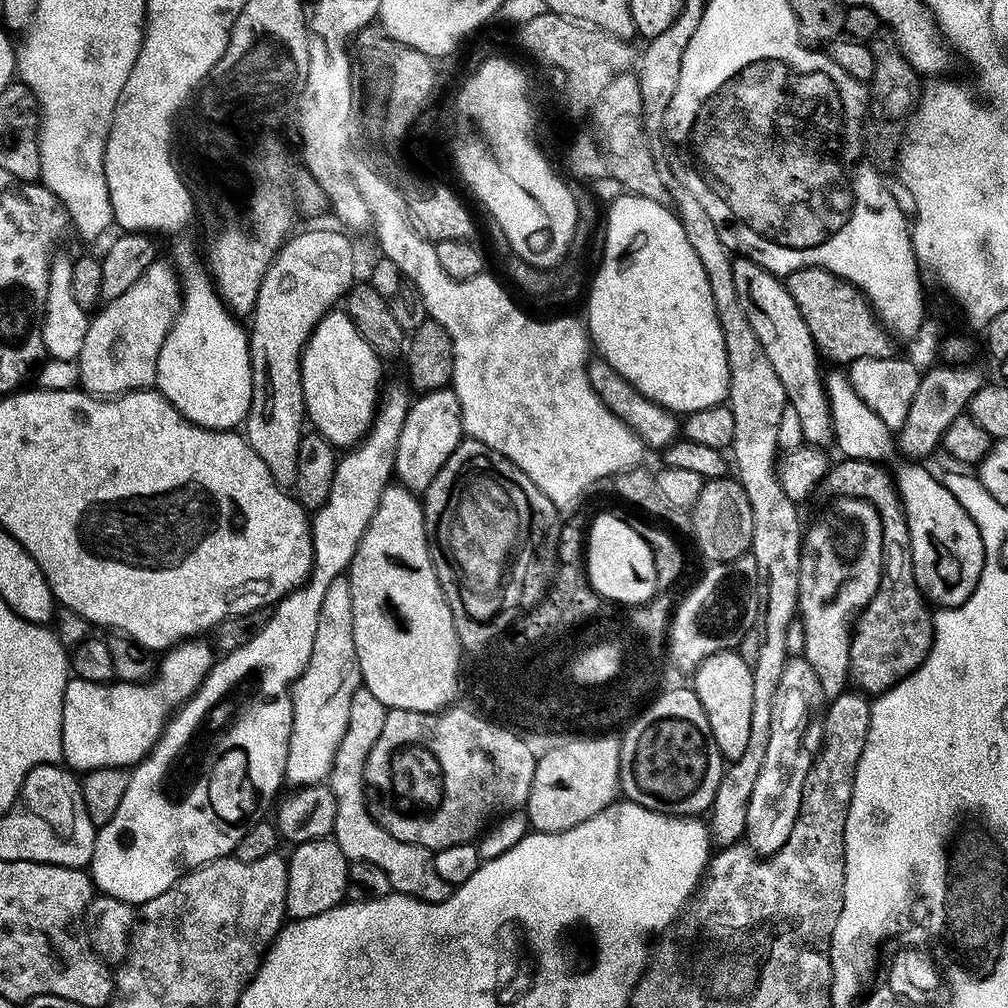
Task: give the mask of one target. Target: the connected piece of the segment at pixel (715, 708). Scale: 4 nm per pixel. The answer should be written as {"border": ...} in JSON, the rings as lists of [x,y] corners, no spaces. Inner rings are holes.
{"border":[[[729,650],[706,657],[694,673],[694,691],[706,710],[710,734],[720,755],[728,762],[742,758],[742,753],[750,742],[750,714],[754,714],[752,670],[753,668],[746,666],[736,650]]]}

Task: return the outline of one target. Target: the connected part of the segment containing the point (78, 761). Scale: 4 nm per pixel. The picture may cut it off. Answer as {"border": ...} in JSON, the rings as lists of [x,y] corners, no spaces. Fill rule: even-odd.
{"border":[[[189,638],[165,651],[158,660],[158,674],[147,682],[126,684],[109,682],[95,684],[85,680],[69,679],[62,702],[62,760],[69,769],[91,770],[93,768],[123,768],[135,766],[152,750],[153,744],[160,739],[174,710],[199,688],[214,663],[214,652],[203,644],[203,639]]]}

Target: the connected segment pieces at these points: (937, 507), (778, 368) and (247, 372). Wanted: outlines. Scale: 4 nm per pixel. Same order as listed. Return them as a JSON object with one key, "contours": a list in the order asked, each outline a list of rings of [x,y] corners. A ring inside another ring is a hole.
{"contours":[[[[918,462],[904,463],[908,464],[895,470],[894,481],[907,518],[913,583],[922,592],[928,590],[929,599],[940,604],[939,607],[960,607],[975,592],[985,571],[987,559],[982,537],[974,520],[958,504],[954,495],[938,482],[933,471],[928,472]]],[[[737,255],[732,266],[738,300],[743,303],[747,317],[762,342],[766,358],[770,358],[770,366],[774,366],[774,374],[778,374],[786,390],[789,405],[801,418],[804,440],[813,446],[826,445],[827,440],[829,443],[833,439],[833,431],[825,377],[820,372],[822,357],[810,334],[810,326],[806,326],[806,318],[802,318],[802,310],[798,310],[798,302],[794,302],[787,283],[774,273],[767,272],[758,262]]],[[[188,256],[178,264],[182,303],[158,354],[155,387],[188,423],[232,430],[247,421],[252,401],[250,336],[245,325],[243,328],[243,323],[225,308],[205,265],[196,260]]]]}

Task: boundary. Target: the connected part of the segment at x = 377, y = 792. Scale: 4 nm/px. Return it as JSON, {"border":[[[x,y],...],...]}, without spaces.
{"border":[[[402,742],[390,750],[384,758],[384,786],[366,786],[366,799],[373,809],[383,806],[384,810],[396,814],[400,820],[410,822],[434,822],[434,818],[448,806],[446,796],[446,774],[438,756],[438,746],[424,742]]]}

